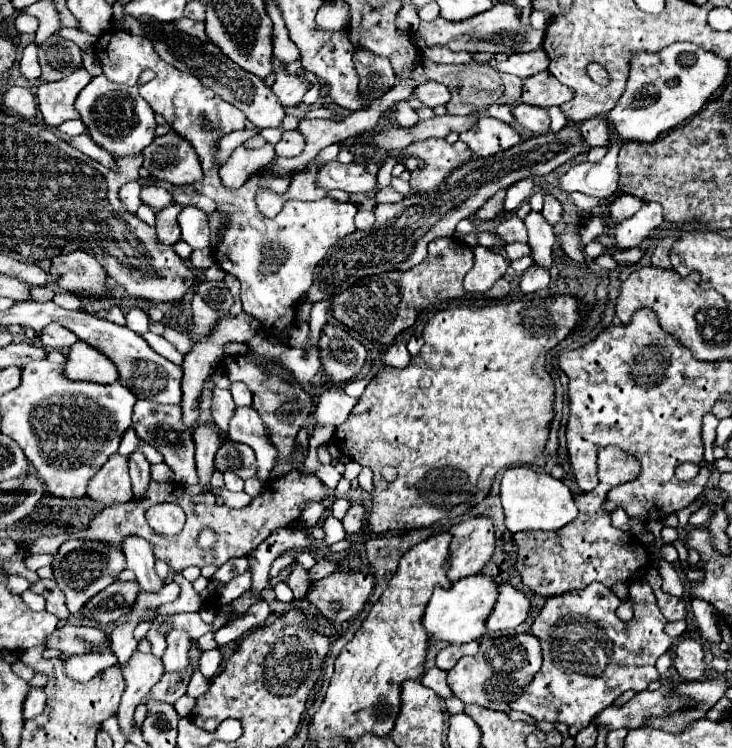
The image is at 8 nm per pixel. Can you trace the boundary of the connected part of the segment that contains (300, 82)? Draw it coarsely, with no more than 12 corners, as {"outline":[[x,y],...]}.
{"outline":[[274,59],[272,91],[284,107],[300,103],[308,91],[306,79],[286,75]]}

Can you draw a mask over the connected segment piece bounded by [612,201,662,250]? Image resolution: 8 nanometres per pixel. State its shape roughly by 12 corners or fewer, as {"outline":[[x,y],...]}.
{"outline":[[644,201],[612,225],[616,250],[638,247],[662,225],[662,205]]}

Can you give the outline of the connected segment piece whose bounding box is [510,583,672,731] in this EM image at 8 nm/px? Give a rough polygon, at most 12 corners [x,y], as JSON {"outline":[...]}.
{"outline":[[602,583],[550,597],[510,707],[582,731],[658,681],[666,617]]}

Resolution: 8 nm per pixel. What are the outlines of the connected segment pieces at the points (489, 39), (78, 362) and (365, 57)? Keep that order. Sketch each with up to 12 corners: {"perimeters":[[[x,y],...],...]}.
{"perimeters":[[[510,3],[452,23],[420,21],[426,47],[524,53],[544,31],[522,27]],[[78,341],[64,377],[114,383],[118,371],[94,347]],[[356,51],[358,93],[364,105],[396,85],[390,61]]]}

